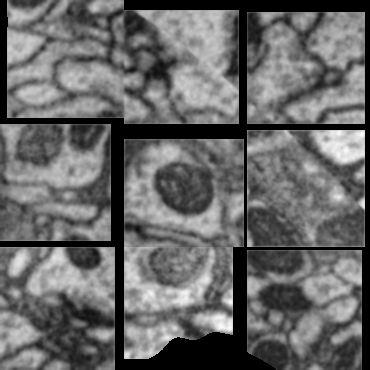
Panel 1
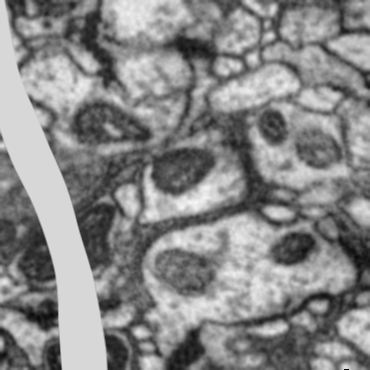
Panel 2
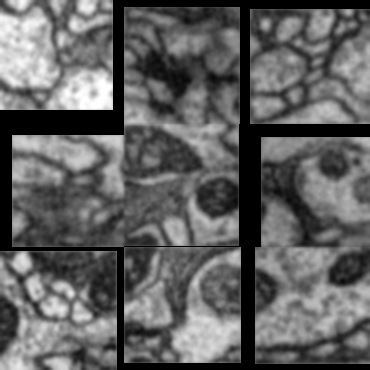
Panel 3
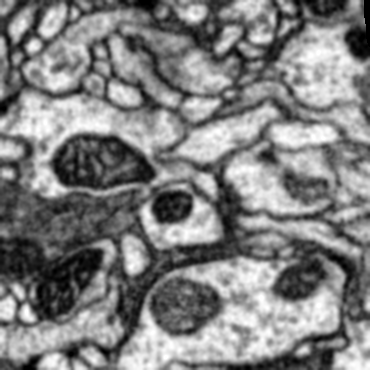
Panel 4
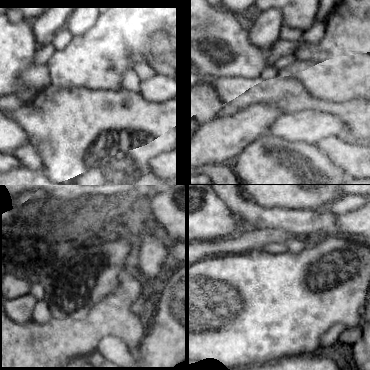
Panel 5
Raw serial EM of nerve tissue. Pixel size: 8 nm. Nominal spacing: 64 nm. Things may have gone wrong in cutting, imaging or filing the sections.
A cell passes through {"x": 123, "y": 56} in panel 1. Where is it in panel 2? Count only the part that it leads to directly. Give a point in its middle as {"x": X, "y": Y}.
{"x": 253, "y": 59}

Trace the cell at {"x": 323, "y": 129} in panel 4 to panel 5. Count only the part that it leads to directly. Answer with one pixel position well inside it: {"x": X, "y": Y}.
{"x": 310, "y": 128}

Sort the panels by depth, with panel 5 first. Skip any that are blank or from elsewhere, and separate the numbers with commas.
5, 4, 3, 2, 1

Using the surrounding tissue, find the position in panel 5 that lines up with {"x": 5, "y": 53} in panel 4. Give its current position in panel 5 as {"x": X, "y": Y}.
{"x": 37, "y": 47}

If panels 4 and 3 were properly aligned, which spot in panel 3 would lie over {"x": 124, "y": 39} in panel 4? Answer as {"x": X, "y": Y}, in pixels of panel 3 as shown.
{"x": 167, "y": 39}

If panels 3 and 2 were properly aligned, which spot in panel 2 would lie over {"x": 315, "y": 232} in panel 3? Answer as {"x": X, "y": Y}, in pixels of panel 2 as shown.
{"x": 252, "y": 191}

